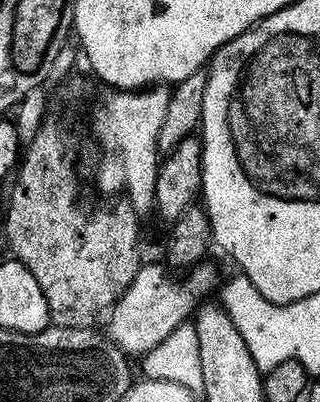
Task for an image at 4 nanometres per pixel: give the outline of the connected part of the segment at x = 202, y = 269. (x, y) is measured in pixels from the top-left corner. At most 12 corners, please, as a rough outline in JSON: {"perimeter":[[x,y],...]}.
{"perimeter":[[206,259],[183,276],[139,264],[105,336],[127,355],[164,343],[214,288]]}

